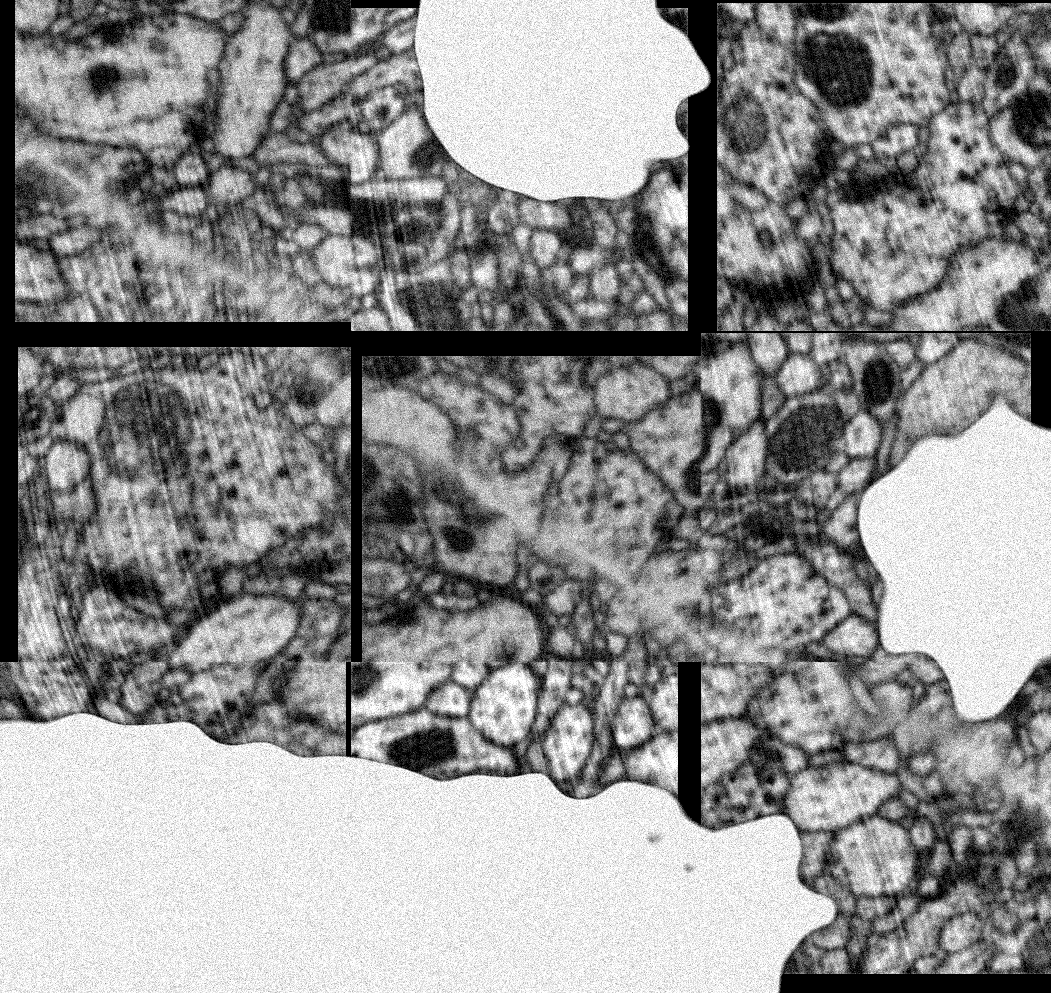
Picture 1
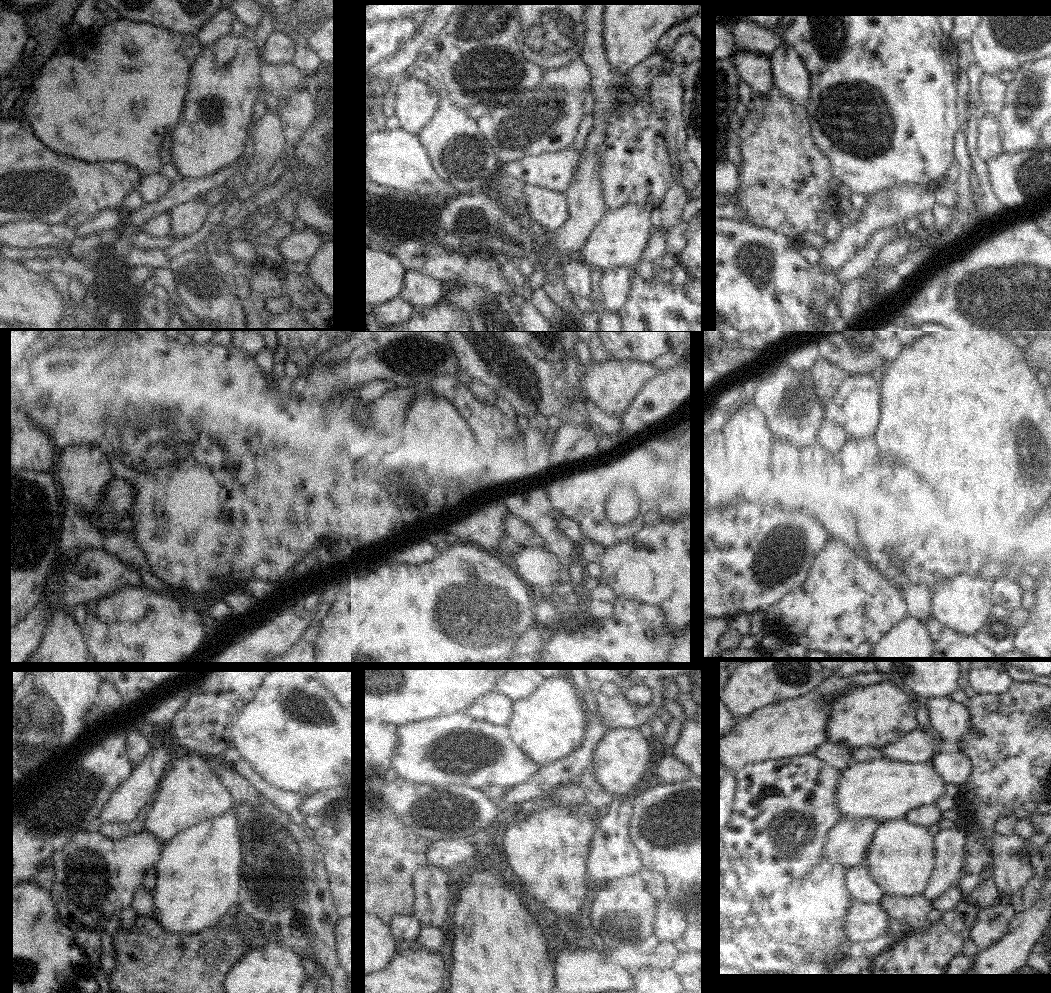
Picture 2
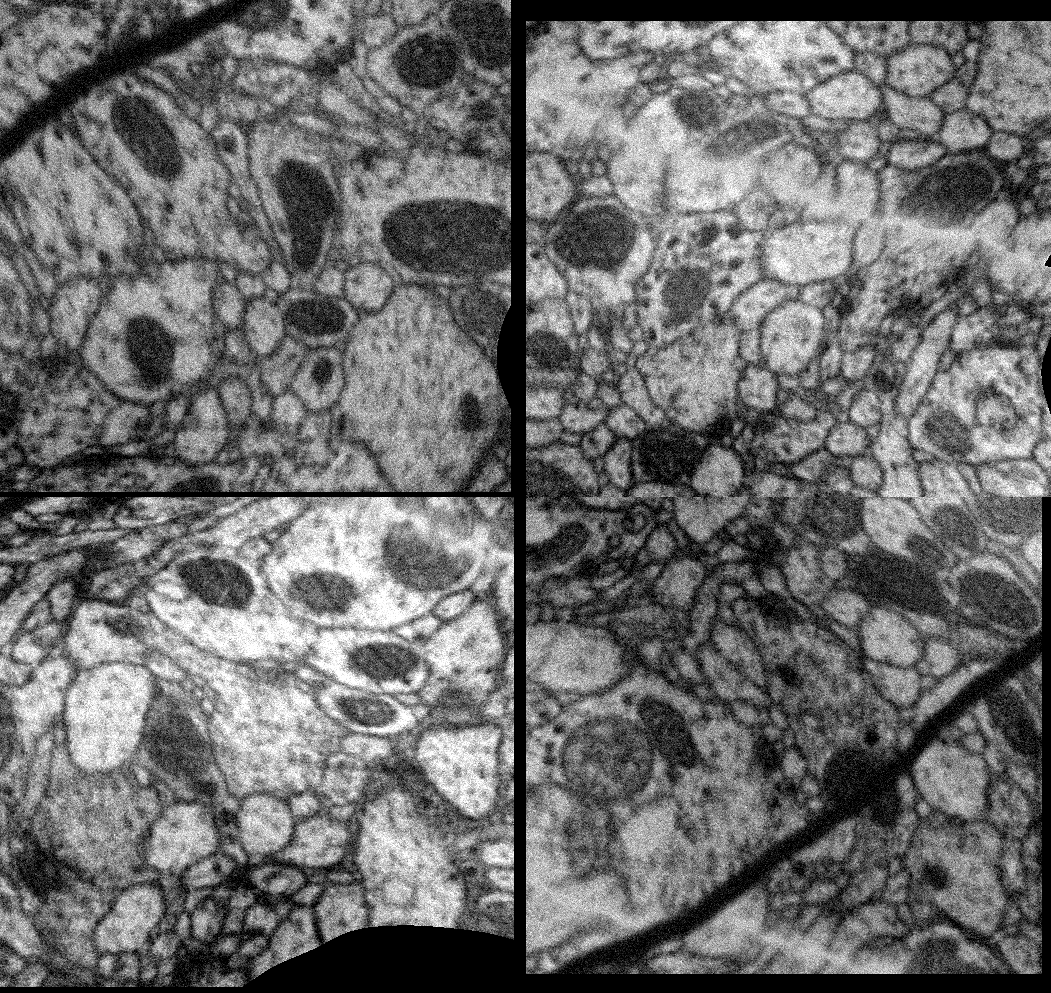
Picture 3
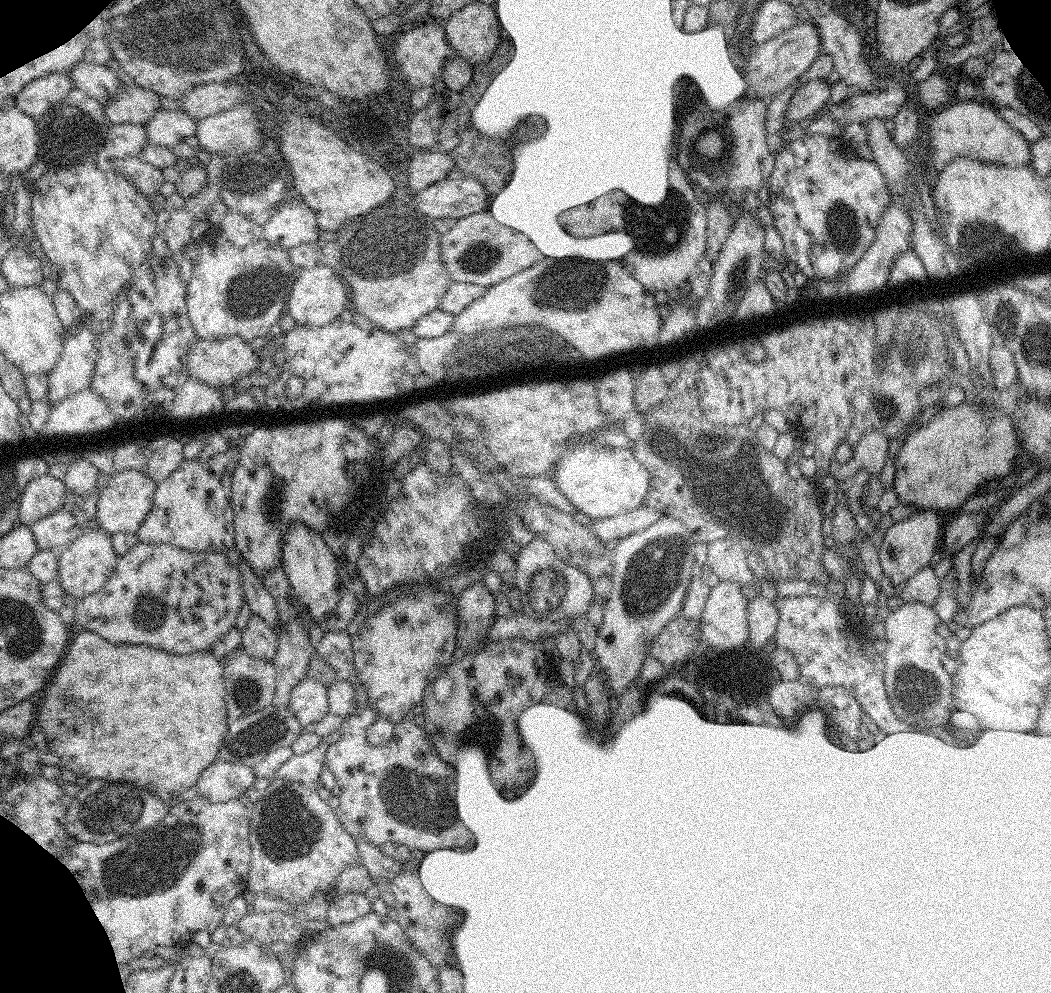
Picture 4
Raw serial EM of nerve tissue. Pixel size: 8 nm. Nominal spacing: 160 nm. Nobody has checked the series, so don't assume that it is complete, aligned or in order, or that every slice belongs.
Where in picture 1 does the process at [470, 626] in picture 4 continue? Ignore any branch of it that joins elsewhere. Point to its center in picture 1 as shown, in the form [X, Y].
[628, 393]

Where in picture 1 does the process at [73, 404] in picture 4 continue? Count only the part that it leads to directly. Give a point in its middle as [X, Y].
[821, 799]

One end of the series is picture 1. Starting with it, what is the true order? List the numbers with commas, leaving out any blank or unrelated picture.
1, 2, 3, 4

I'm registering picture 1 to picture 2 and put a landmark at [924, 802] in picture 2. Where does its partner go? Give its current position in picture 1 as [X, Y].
[902, 806]

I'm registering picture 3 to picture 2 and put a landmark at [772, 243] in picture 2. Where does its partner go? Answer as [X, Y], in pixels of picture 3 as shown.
[150, 96]

